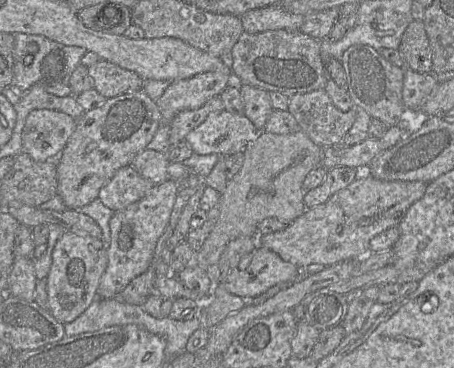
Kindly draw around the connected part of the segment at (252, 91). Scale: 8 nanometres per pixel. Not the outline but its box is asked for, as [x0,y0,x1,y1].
[238,84,274,131]

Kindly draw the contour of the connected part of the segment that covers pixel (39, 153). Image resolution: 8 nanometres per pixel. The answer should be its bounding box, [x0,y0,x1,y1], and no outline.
[22,110,77,161]

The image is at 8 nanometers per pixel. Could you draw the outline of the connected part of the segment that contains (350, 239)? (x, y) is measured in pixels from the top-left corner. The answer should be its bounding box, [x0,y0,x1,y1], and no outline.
[257,173,427,269]

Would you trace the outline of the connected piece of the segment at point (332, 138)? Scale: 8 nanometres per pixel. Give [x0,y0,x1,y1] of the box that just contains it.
[288,89,356,149]

